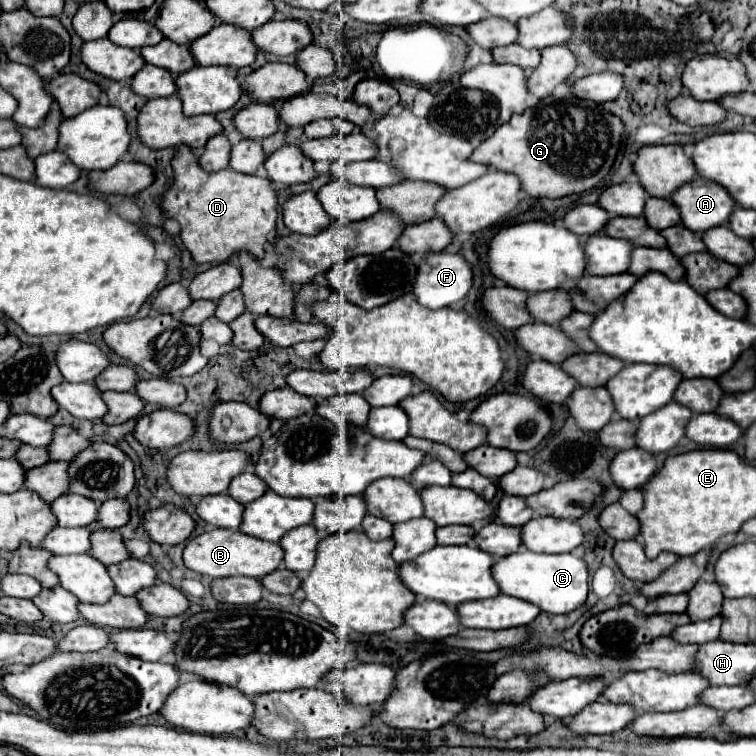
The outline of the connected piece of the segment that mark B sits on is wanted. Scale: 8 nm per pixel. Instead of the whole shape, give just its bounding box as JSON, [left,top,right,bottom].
[183,528,283,578]

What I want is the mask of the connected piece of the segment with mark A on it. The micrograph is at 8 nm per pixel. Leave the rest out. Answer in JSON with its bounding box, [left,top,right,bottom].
[671,178,735,232]

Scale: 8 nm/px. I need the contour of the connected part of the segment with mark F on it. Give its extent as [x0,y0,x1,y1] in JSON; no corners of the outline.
[413,252,473,308]

